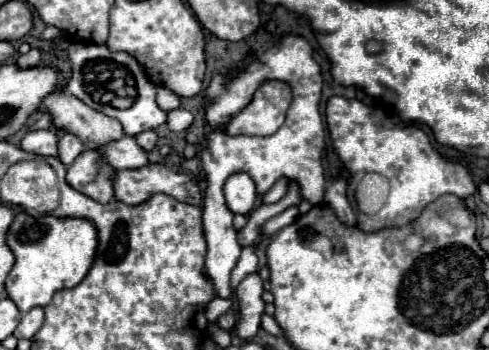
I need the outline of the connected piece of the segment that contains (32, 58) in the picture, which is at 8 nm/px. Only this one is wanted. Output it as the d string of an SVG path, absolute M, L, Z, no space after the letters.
M30 49L26 55L20 55L16 59L16 65L22 65L22 69L32 69L34 65L38 65L38 61L40 61L38 49Z

